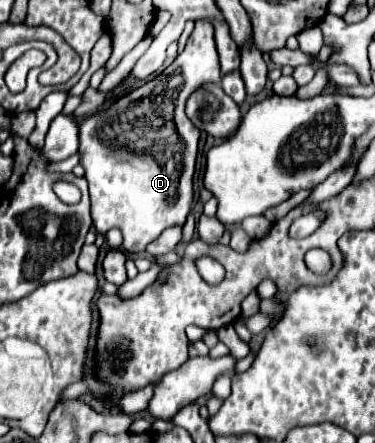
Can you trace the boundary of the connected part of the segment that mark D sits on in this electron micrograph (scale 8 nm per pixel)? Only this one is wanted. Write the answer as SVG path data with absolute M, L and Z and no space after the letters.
M199 20L195 22L185 50L155 80L121 96L109 108L97 112L95 116L79 122L79 152L81 166L85 168L85 178L89 182L93 226L99 234L107 234L111 228L119 228L123 232L125 252L143 252L145 246L159 238L163 230L171 226L183 226L191 212L197 142L201 132L185 116L183 108L189 94L207 82L221 82L221 72L213 38L213 24L207 20Z

